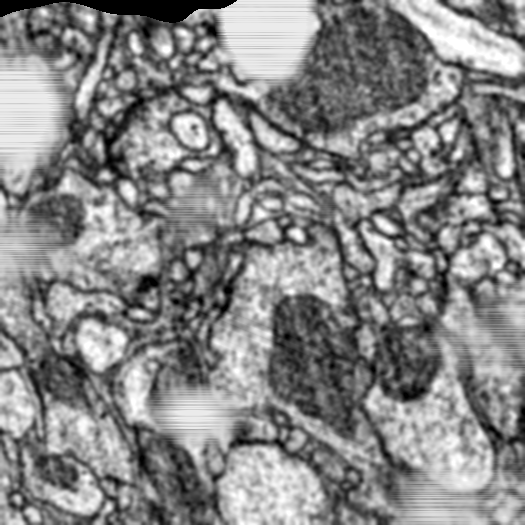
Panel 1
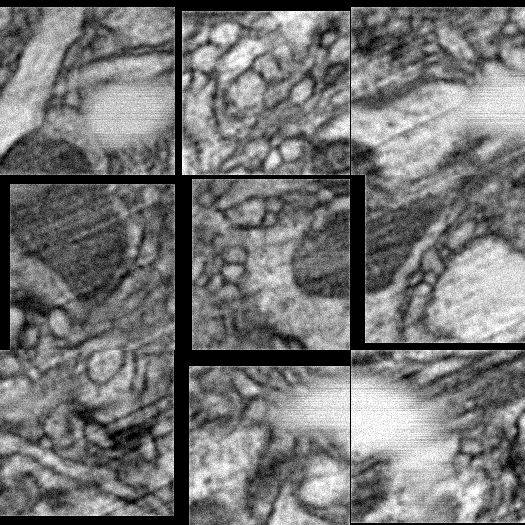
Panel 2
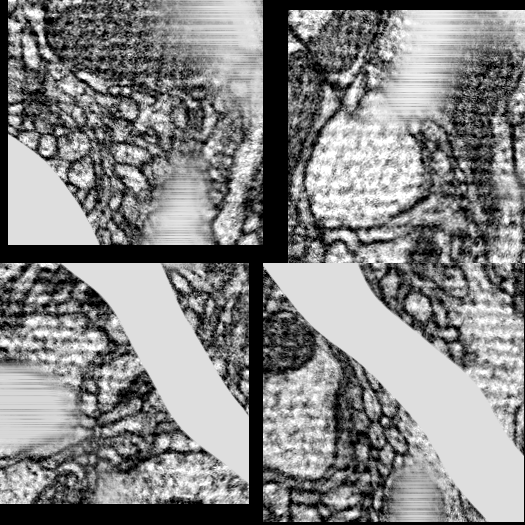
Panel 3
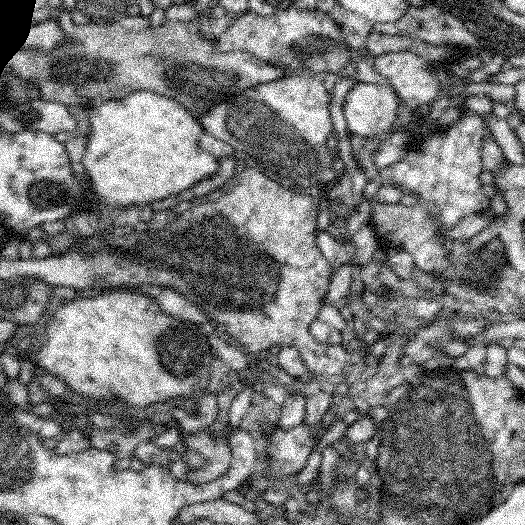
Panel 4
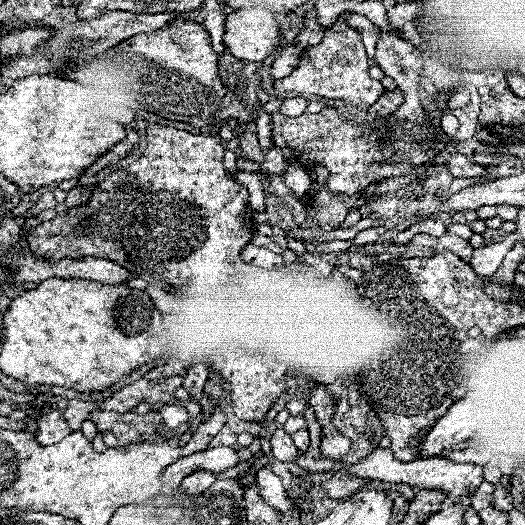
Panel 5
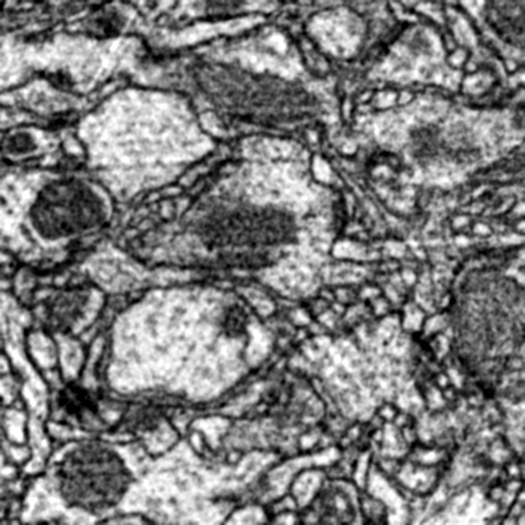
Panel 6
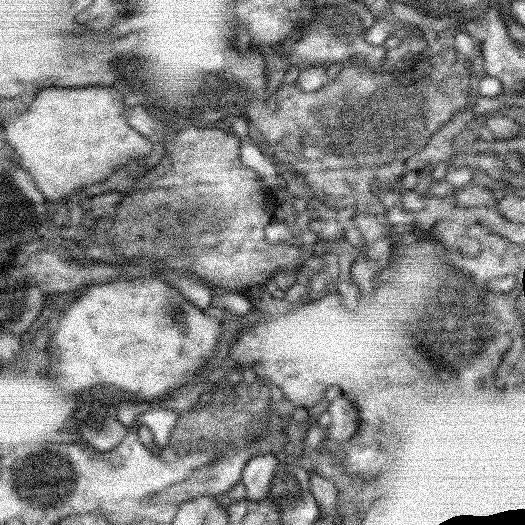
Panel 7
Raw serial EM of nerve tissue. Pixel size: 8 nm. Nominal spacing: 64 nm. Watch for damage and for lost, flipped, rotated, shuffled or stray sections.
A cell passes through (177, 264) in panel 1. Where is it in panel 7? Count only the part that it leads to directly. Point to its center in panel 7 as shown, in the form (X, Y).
(312, 79)

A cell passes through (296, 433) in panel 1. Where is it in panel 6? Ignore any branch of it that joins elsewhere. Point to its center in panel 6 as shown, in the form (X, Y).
(175, 206)

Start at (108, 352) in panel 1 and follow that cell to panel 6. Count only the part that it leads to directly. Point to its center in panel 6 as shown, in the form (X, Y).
(340, 32)

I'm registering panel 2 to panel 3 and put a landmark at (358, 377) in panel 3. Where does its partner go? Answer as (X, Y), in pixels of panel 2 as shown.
(339, 89)

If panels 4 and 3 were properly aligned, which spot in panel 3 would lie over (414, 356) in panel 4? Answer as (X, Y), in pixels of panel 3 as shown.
(44, 66)

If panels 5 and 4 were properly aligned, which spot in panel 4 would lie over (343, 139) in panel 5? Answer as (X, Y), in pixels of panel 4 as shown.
(434, 239)

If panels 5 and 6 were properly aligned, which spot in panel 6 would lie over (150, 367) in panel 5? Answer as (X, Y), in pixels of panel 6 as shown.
(253, 370)

